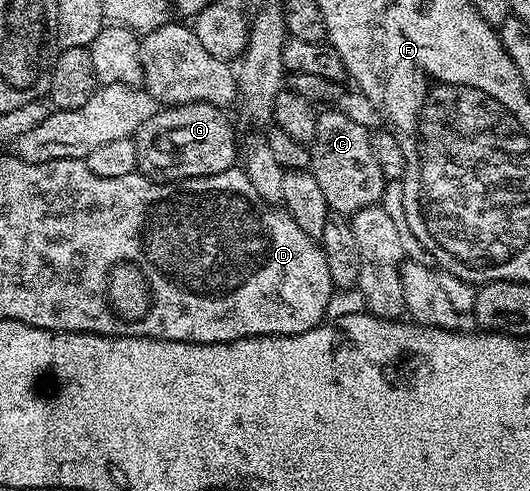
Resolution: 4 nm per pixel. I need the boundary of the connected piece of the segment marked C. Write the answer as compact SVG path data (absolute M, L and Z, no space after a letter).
M324 110L317 115L316 139L310 145L310 171L314 178L318 178L318 187L333 213L351 214L383 201L386 181L378 166L378 158L372 153L369 135L369 129L340 111Z

